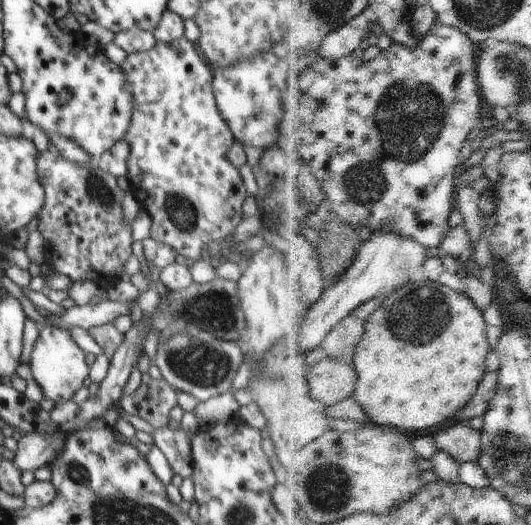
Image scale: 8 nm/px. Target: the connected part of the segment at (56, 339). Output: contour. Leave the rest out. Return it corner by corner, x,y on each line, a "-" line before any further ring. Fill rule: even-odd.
42,327
38,340
34,343
30,357
30,370
36,384
40,386
43,398
52,400
56,405
70,400
74,393
83,385
88,377
89,369
86,363
86,352
78,346
68,330
56,327

